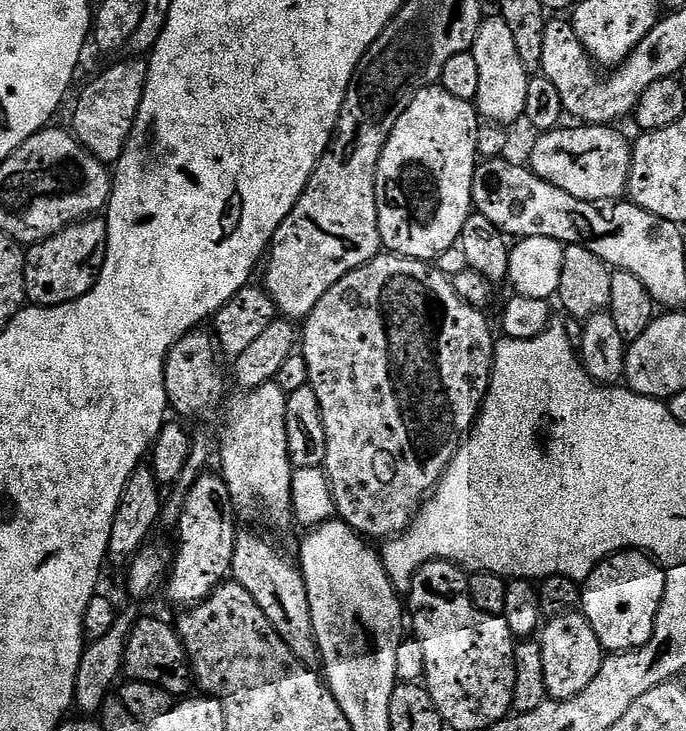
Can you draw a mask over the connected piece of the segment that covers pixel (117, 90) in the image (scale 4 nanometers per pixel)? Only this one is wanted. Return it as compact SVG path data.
M143 59L128 60L125 64L116 64L96 76L80 92L76 100L76 109L72 112L70 131L80 145L96 156L105 166L115 165L124 153L140 103L144 97L144 83L148 80L148 65Z

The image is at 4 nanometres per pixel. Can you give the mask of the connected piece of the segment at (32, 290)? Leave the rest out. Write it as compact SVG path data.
M100 218L69 223L53 231L50 238L31 245L24 258L24 295L27 303L42 308L53 308L91 292L100 267L104 264L107 245L108 225Z

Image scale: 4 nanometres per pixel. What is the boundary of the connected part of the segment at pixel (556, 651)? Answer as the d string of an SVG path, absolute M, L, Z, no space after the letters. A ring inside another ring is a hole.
M572 610L563 616L551 617L539 633L540 657L544 667L544 690L553 700L569 700L579 695L590 682L594 674L603 666L606 653L598 642L590 622L579 611ZM548 623L548 625L546 625Z

